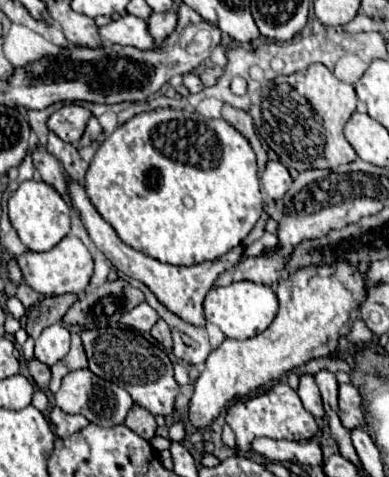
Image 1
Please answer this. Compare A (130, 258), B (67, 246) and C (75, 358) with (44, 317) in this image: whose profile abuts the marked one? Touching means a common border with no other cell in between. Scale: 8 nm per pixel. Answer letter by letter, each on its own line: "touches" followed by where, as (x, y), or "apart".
A: apart
B: touches (61, 294)
C: apart

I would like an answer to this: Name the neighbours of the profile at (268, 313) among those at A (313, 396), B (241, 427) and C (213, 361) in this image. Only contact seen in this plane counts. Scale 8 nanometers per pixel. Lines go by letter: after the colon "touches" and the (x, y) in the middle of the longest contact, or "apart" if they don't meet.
A: apart
B: apart
C: touches (267, 326)

